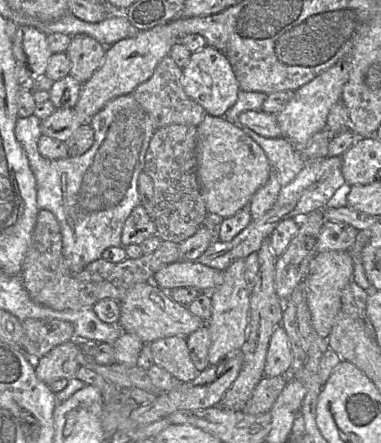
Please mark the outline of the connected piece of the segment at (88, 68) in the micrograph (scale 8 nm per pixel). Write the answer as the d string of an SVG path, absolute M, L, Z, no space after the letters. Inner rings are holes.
M77 34L71 37L66 51L71 68L69 75L84 84L101 66L106 46L86 34Z

